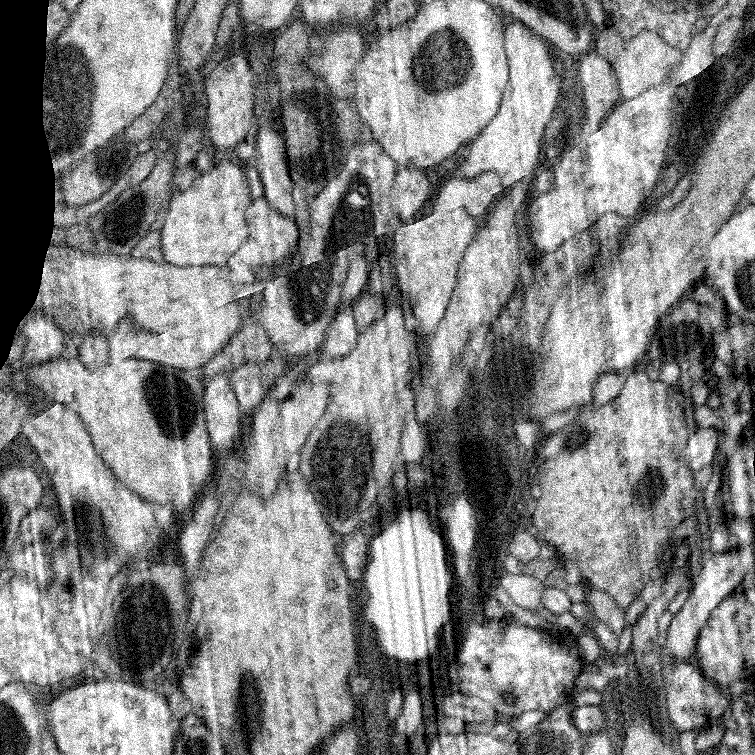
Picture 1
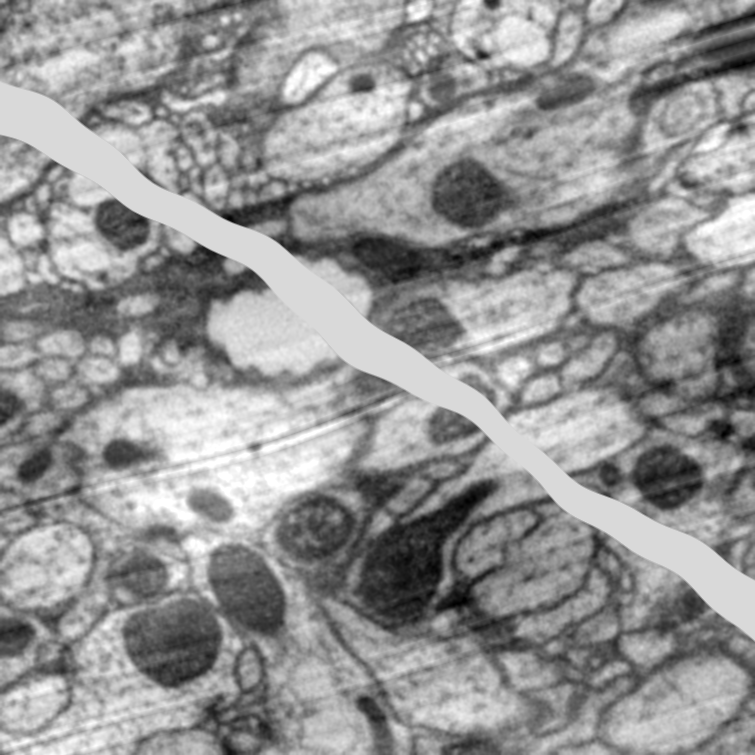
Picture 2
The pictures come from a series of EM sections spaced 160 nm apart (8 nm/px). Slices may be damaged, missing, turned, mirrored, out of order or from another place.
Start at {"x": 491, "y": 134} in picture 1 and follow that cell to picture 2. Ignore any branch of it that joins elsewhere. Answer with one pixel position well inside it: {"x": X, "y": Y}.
{"x": 750, "y": 229}

